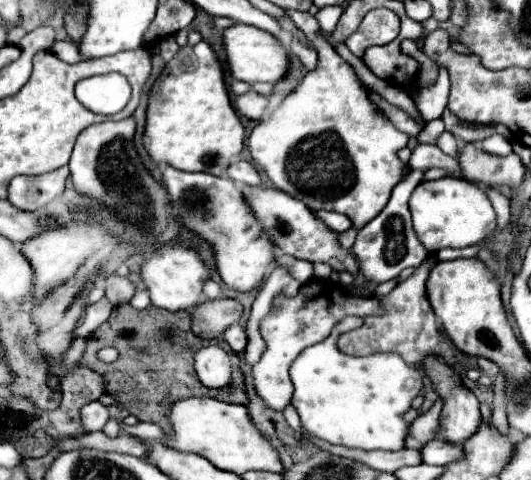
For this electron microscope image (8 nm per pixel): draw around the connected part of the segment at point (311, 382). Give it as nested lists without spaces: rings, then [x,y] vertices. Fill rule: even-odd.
[[[347,317],[325,341],[307,347],[295,359],[291,365],[291,381],[295,387],[291,403],[301,417],[301,427],[311,437],[365,451],[399,451],[403,449],[409,427],[409,423],[403,421],[403,413],[423,389],[421,373],[413,371],[413,367],[393,353],[371,357],[349,357],[341,353],[337,347],[339,335],[361,327],[361,323],[361,317]]]

